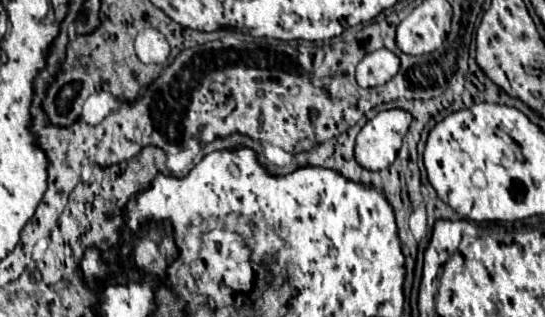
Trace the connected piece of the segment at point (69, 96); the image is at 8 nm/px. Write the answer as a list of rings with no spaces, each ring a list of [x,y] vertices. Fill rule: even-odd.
[[[79,82],[65,84],[65,86],[59,90],[59,94],[55,96],[55,106],[57,106],[57,112],[59,112],[59,114],[67,114],[67,112],[71,110],[71,104],[73,104],[73,100],[77,98],[79,90],[81,90],[81,84],[79,84]]]

